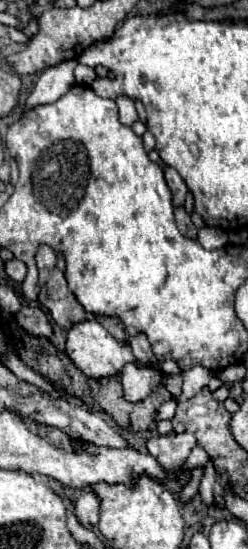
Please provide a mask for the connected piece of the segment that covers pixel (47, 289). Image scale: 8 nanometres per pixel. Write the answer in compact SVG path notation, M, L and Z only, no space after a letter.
M41 246L37 252L37 268L39 268L39 284L41 284L41 304L49 310L51 318L65 332L75 324L87 320L83 306L77 302L73 292L67 286L63 272L55 266L57 256L51 246Z

